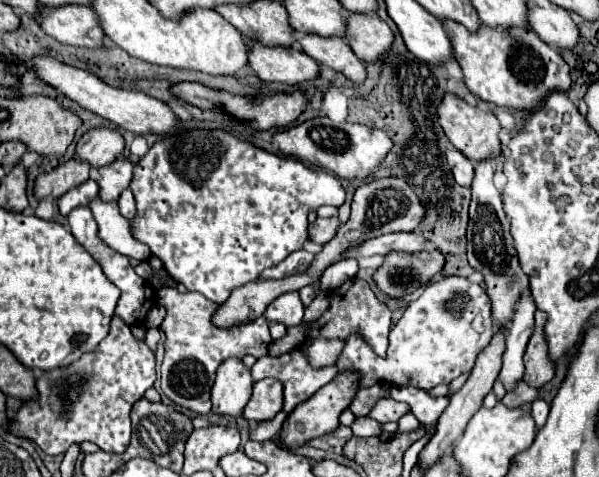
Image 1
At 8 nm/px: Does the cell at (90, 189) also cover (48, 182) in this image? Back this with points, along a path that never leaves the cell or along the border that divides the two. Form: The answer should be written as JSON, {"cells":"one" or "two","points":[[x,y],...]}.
{"cells":"two","points":[[56,199],[59,199],[70,189],[85,183],[89,178]]}

